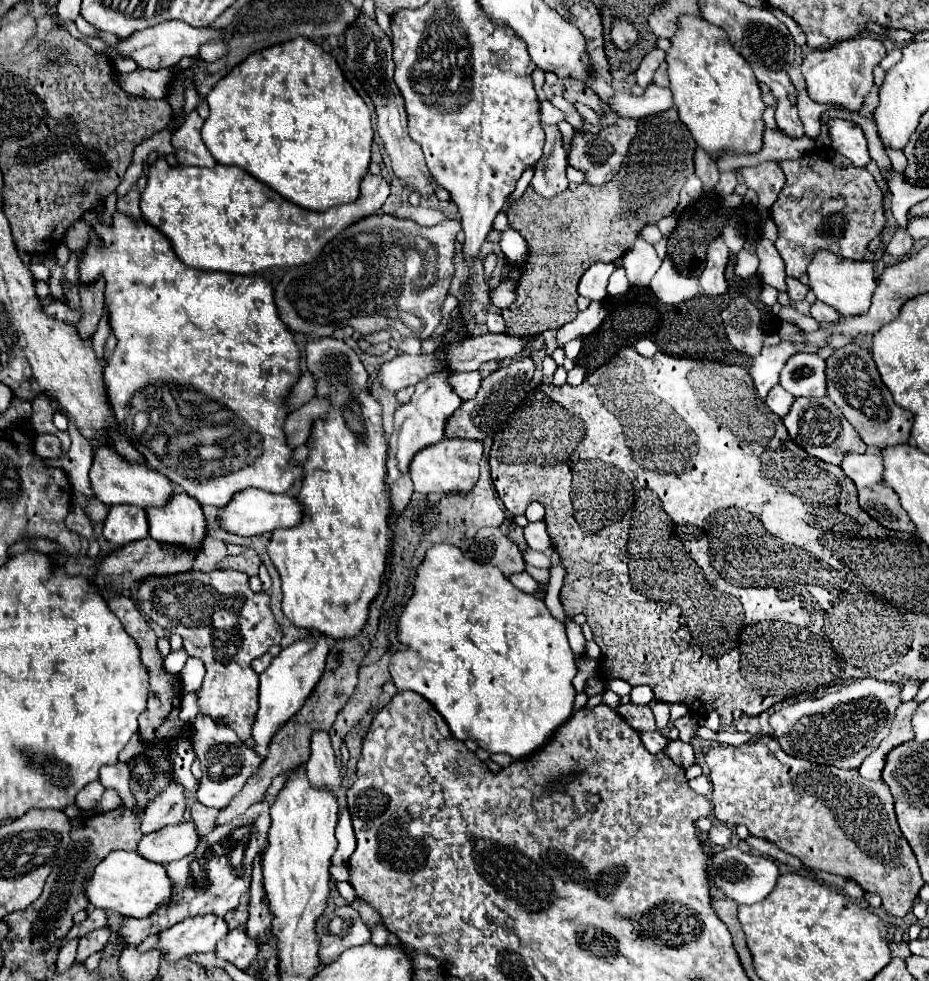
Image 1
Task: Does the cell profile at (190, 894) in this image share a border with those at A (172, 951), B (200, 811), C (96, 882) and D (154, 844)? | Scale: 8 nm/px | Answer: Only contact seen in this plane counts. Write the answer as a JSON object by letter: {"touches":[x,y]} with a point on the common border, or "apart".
{"A":{"touches":[194,916]},"B":{"touches":[208,833]},"C":{"touches":[158,908]},"D":{"touches":[185,855]}}

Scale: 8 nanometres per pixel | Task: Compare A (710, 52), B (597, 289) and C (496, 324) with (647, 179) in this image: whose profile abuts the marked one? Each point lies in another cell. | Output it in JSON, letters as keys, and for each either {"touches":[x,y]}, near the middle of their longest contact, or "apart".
{"A":{"touches":[686,126]},"B":{"touches":[587,269]},"C":{"touches":[504,321]}}

